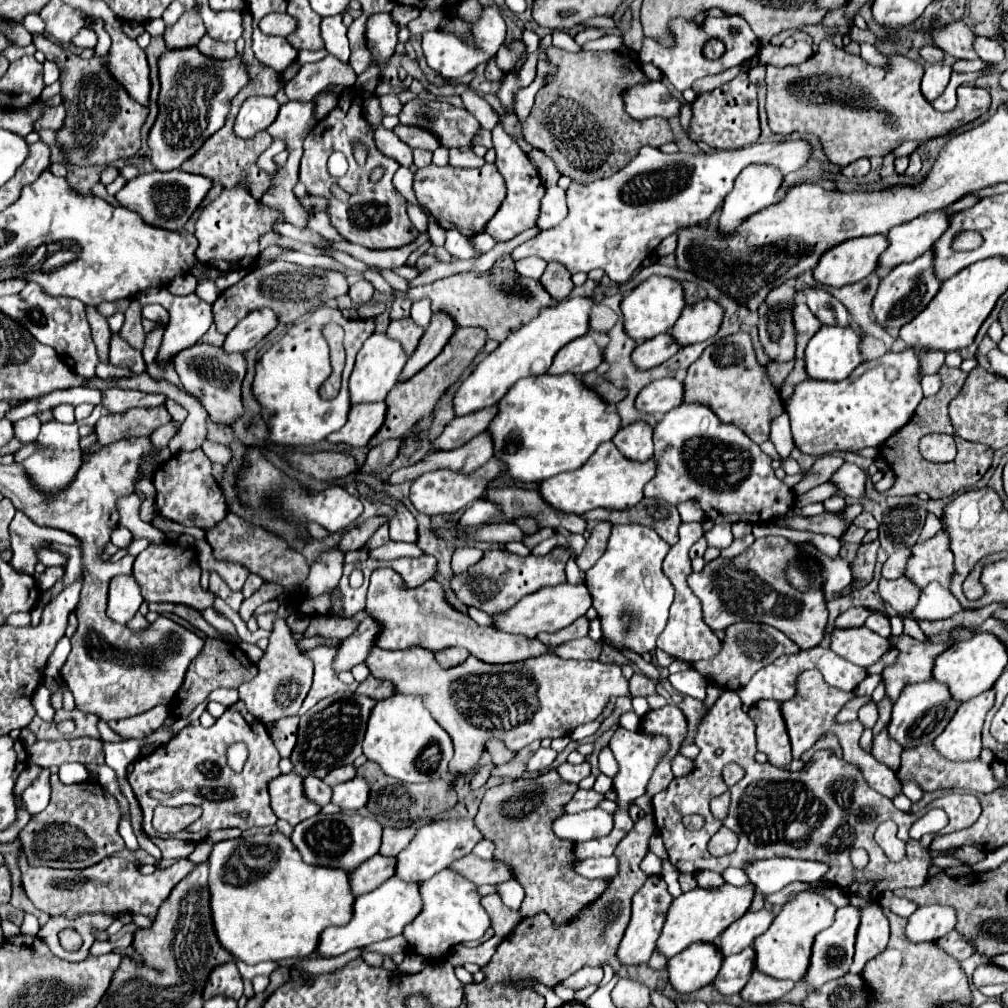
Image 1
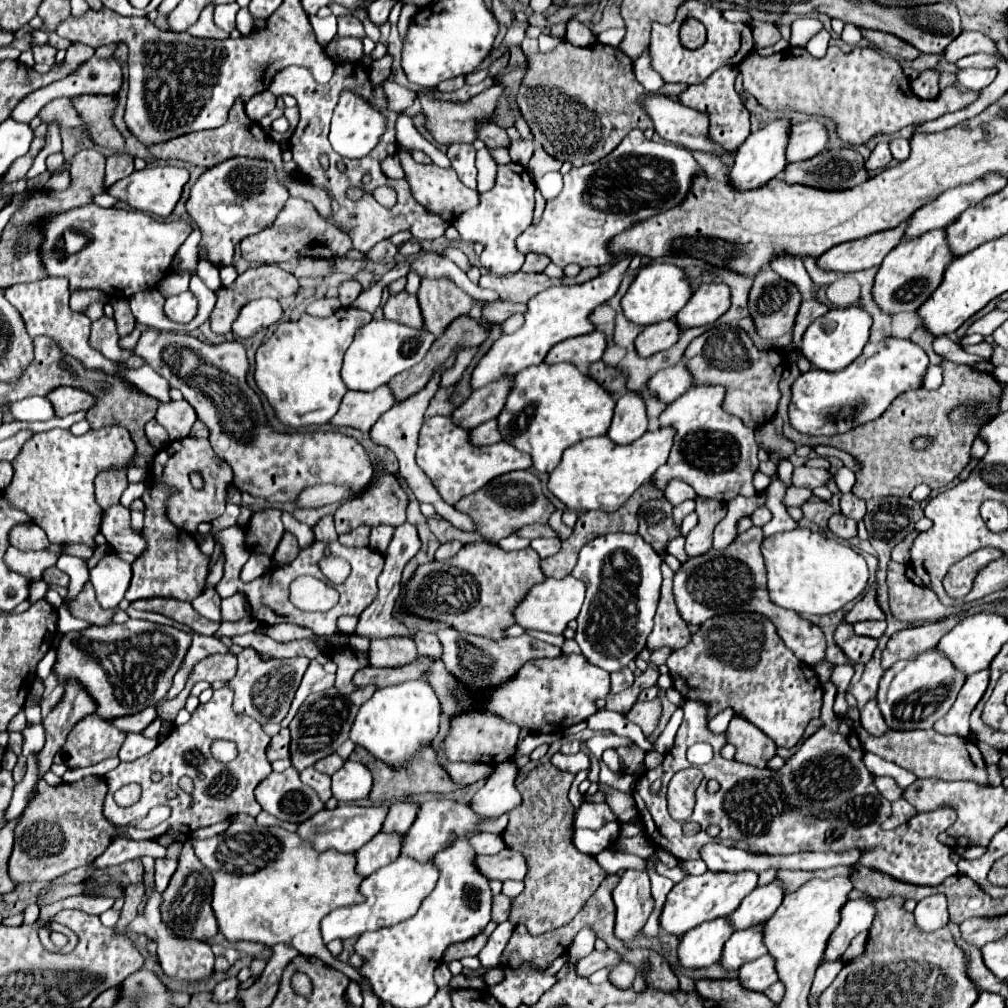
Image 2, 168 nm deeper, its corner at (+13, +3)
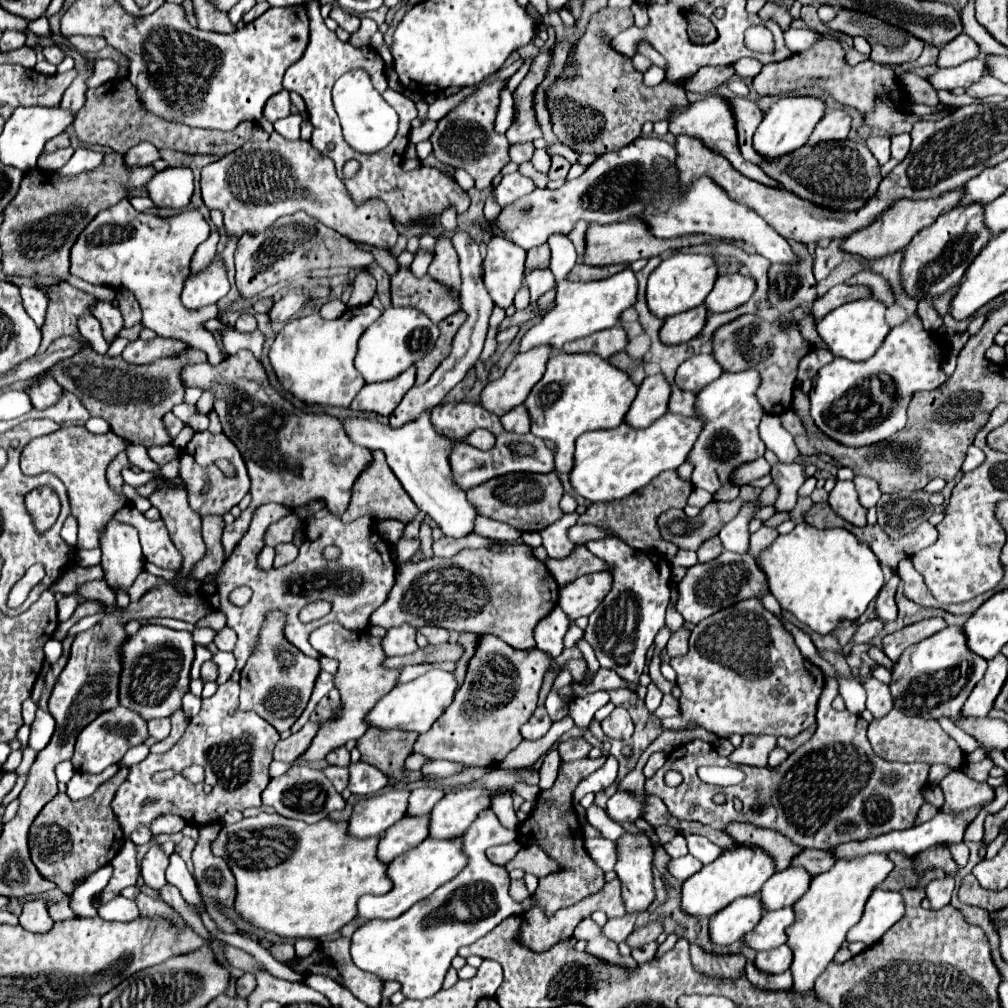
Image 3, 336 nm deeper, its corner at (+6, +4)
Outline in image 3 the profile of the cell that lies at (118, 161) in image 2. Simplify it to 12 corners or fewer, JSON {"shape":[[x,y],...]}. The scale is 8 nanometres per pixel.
{"shape":[[140,142],[124,154],[130,168],[150,166],[158,158],[152,144]]}

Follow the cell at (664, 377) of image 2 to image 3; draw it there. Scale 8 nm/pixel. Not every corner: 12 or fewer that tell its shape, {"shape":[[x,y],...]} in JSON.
{"shape":[[710,354],[692,356],[676,370],[676,386],[698,392],[722,374]]}

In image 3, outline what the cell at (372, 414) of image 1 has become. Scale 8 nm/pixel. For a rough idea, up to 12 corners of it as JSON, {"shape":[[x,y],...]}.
{"shape":[[416,368],[366,384],[352,412],[390,416],[414,386]]}

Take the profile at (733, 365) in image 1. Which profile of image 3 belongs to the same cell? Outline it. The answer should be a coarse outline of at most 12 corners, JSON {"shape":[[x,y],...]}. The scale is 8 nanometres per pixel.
{"shape":[[744,314],[712,336],[724,372],[760,372],[764,412],[790,410],[810,350],[794,314]]}

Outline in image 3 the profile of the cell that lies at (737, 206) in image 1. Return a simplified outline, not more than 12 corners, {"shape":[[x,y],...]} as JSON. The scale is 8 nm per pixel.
{"shape":[[780,98],[754,134],[774,162],[802,148],[822,116],[818,98]]}

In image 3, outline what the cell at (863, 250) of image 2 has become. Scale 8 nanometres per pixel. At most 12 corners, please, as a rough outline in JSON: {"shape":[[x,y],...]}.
{"shape":[[900,200],[840,244],[866,260],[902,250],[960,200]]}

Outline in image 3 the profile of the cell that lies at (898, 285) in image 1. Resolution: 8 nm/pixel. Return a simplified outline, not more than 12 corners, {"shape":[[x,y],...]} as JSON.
{"shape":[[982,204],[948,210],[904,248],[900,282],[934,300],[992,238]]}

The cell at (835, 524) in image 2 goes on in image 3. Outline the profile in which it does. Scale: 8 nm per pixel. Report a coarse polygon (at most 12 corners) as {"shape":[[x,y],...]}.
{"shape":[[838,480],[828,504],[856,526],[866,524],[852,482]]}

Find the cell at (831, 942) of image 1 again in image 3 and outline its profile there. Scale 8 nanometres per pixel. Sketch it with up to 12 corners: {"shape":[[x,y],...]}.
{"shape":[[874,890],[846,942],[878,942],[904,916],[898,892]]}

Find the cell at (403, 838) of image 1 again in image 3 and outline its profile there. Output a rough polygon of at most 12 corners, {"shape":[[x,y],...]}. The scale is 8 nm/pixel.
{"shape":[[436,786],[410,792],[406,814],[426,816],[444,790]]}

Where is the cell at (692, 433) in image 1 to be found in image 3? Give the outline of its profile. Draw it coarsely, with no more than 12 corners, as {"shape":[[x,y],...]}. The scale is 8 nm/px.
{"shape":[[758,372],[698,392],[704,428],[686,460],[714,494],[764,456]]}

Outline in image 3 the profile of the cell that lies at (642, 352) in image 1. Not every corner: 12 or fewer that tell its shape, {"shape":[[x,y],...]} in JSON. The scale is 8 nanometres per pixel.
{"shape":[[706,306],[666,318],[660,340],[692,340],[704,328]]}

